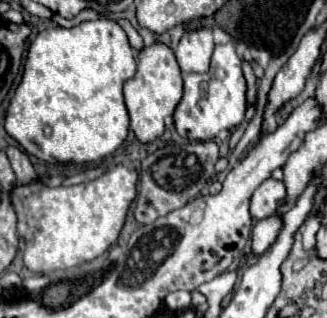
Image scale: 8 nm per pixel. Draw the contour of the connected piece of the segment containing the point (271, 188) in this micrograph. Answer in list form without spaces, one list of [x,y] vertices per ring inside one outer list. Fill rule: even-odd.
[[[266,179],[252,195],[250,201],[250,215],[254,219],[266,219],[268,215],[276,215],[278,205],[284,203],[286,199],[286,187],[282,181],[276,179]]]

